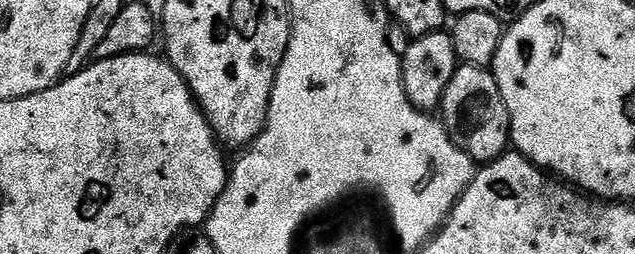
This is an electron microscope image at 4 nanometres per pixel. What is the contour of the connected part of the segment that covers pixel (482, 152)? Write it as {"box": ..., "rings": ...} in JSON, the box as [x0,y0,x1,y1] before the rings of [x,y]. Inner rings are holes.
{"box":[439,64,510,163],"rings":[[[458,64],[455,75],[451,75],[451,83],[447,83],[447,91],[439,106],[439,117],[455,147],[464,151],[474,163],[494,161],[510,148],[507,107],[503,103],[499,83],[489,69]]]}

